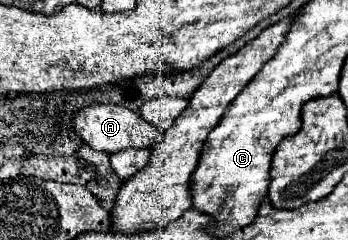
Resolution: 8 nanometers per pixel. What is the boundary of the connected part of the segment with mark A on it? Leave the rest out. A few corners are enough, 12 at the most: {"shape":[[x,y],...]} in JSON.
{"shape":[[90,105],[76,133],[104,153],[152,149],[160,131],[118,105]]}

